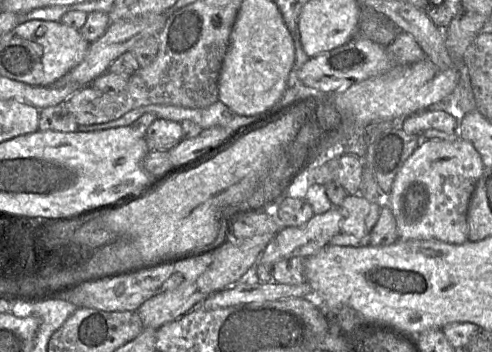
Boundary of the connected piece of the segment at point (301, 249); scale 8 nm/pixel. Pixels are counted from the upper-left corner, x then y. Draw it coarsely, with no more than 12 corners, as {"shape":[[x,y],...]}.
{"shape":[[338,207],[278,230],[257,264],[308,258],[340,232]]}

